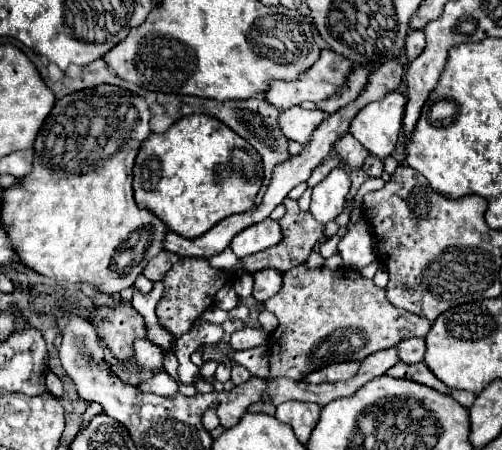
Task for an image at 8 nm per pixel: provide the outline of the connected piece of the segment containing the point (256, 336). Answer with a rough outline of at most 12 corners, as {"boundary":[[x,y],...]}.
{"boundary":[[243,328],[231,334],[231,348],[247,350],[267,344],[261,328]]}

